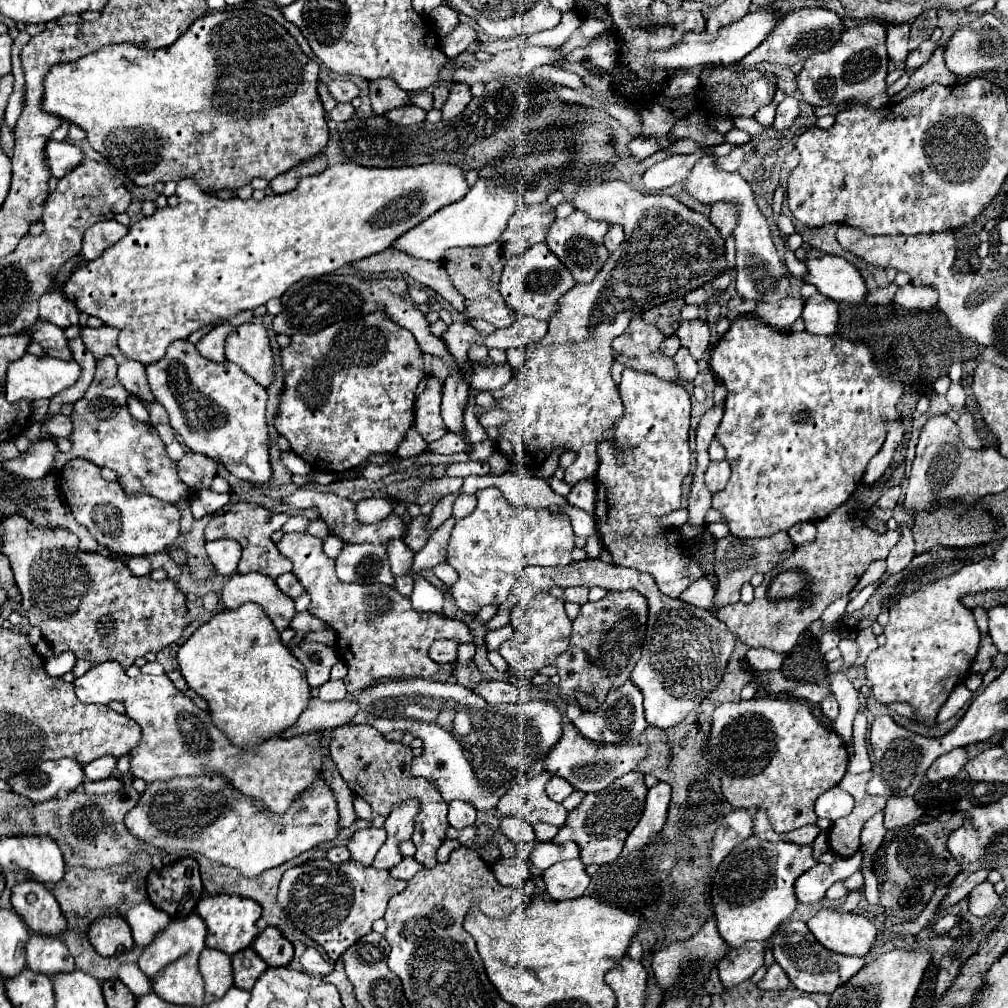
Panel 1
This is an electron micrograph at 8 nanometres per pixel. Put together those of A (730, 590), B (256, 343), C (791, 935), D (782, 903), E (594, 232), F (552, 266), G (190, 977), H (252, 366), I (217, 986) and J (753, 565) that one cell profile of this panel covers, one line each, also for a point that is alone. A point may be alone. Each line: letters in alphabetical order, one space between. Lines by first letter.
A J
B H
C
D
E
F
G
I

